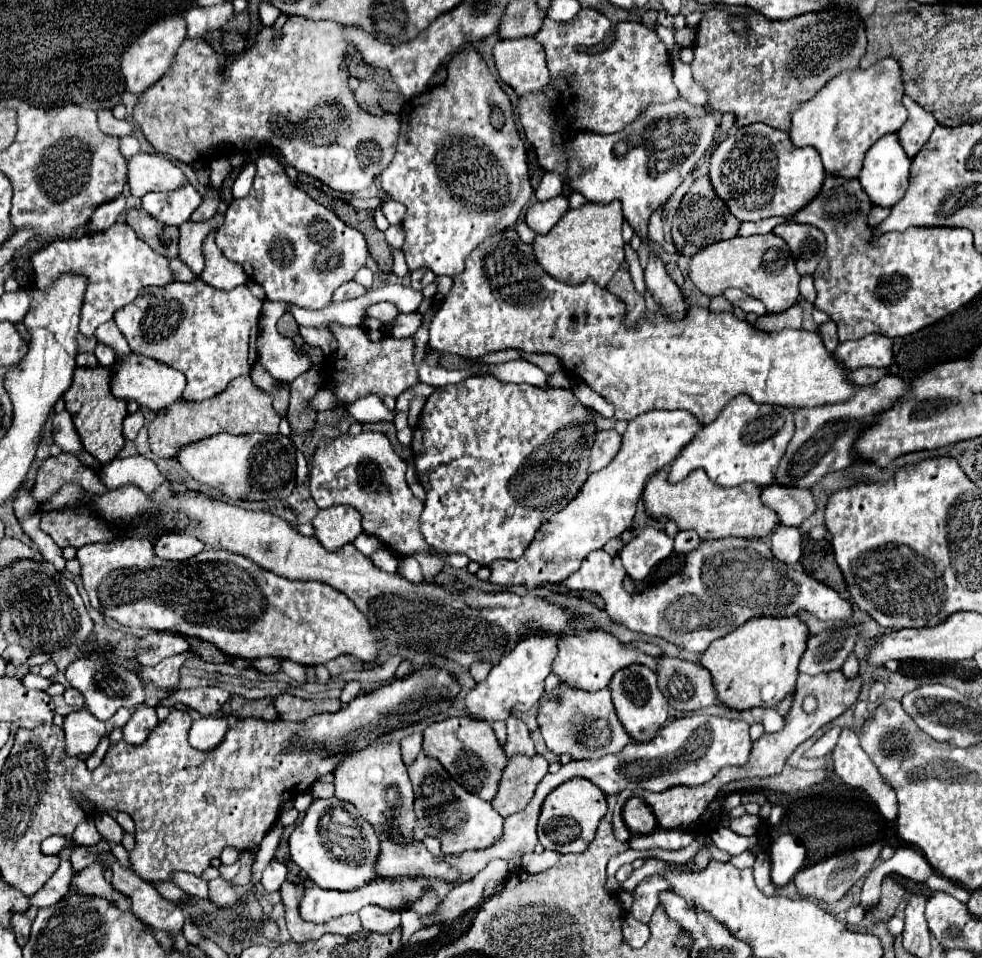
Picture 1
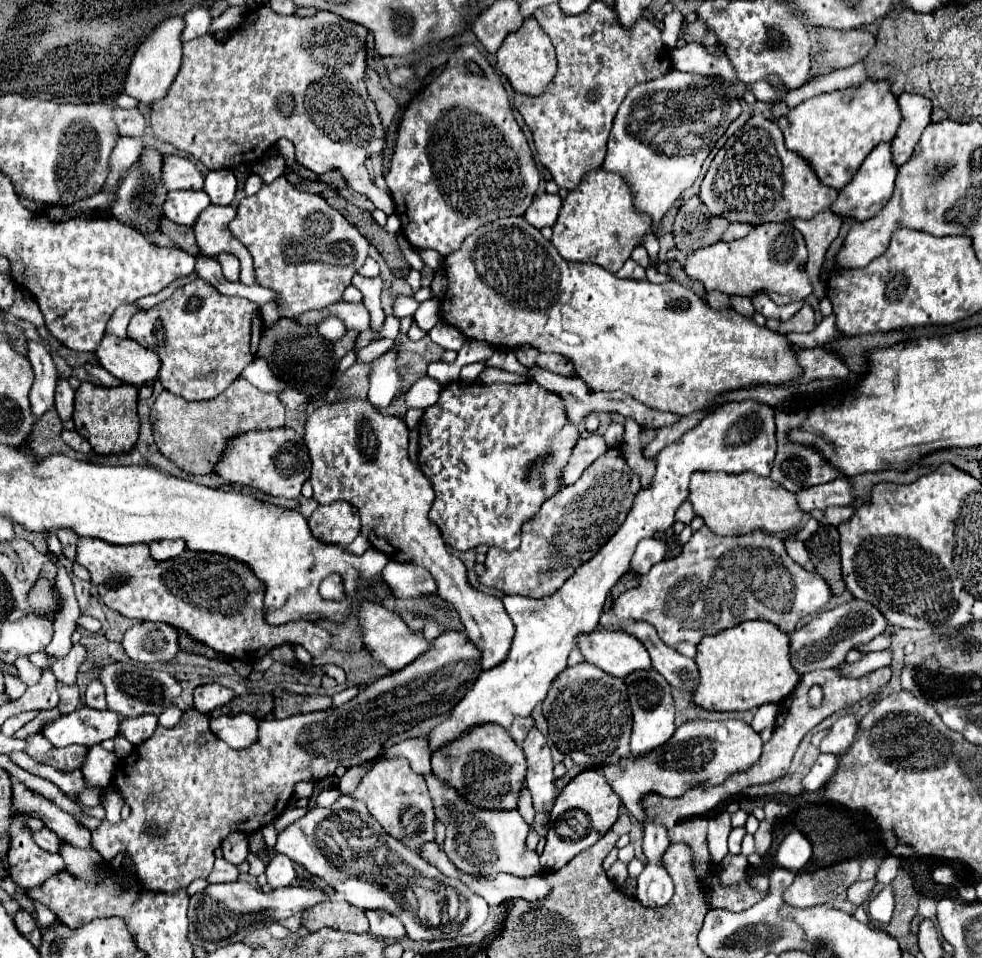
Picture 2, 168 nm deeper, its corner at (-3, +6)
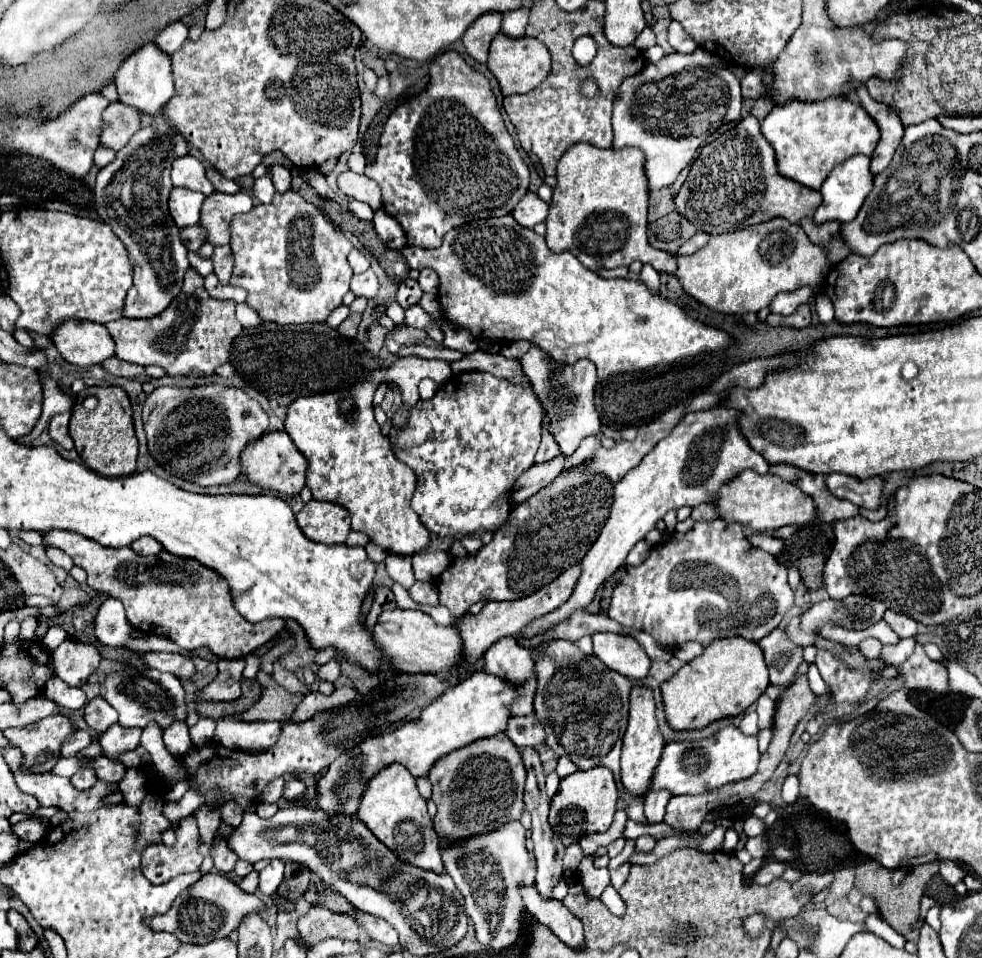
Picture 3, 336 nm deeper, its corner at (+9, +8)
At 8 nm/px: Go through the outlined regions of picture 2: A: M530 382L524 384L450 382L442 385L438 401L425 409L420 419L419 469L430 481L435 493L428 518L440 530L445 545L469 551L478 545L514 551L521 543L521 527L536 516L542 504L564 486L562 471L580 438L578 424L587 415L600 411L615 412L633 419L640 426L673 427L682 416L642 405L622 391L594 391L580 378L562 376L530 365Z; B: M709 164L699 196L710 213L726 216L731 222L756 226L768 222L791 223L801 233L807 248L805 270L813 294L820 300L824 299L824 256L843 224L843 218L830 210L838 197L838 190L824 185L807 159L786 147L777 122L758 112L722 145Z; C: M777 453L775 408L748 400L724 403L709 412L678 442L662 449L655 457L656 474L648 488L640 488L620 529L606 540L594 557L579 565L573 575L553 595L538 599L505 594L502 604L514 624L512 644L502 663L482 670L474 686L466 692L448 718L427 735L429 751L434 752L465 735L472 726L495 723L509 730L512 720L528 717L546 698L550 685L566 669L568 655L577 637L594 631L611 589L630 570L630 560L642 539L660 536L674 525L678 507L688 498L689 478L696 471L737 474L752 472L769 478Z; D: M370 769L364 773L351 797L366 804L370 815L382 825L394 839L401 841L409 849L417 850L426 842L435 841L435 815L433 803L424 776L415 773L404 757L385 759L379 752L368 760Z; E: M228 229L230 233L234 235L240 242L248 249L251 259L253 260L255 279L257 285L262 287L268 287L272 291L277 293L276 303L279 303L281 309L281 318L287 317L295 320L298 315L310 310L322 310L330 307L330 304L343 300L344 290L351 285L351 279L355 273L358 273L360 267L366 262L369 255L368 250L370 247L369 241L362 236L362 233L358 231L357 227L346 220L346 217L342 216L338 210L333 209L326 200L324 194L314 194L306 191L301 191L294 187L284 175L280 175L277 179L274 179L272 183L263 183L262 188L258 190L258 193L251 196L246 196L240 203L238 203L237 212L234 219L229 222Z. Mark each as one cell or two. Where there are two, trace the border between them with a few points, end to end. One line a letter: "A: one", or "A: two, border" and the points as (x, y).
A: two, border (530, 381), (536, 382), (548, 390), (555, 391), (564, 402), (567, 417), (577, 426)
B: two, border (829, 209), (821, 210), (809, 218), (797, 217), (791, 218), (788, 221)
C: one
D: one
E: one

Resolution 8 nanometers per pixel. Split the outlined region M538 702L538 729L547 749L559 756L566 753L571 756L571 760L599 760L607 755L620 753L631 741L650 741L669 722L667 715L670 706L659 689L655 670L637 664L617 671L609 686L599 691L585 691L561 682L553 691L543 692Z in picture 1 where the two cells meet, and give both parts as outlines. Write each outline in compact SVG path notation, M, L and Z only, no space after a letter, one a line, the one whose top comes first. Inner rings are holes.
M631 665L615 673L609 684L616 713L629 738L635 742L650 741L667 724L670 709L665 695L657 684L655 670L643 665Z
M561 682L553 691L543 692L538 702L538 729L547 749L559 756L566 753L571 760L599 760L620 753L632 741L616 713L609 686L590 692Z

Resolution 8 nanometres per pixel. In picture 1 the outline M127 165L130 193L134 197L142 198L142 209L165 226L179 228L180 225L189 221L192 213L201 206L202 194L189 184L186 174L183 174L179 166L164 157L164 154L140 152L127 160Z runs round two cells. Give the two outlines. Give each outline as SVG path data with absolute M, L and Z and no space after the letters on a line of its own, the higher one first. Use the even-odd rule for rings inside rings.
M140 152L127 160L127 165L130 193L137 198L152 192L173 191L189 184L186 174L164 154Z
M188 184L173 191L145 194L142 197L142 209L165 226L179 228L191 219L192 213L201 206L201 202L202 194Z

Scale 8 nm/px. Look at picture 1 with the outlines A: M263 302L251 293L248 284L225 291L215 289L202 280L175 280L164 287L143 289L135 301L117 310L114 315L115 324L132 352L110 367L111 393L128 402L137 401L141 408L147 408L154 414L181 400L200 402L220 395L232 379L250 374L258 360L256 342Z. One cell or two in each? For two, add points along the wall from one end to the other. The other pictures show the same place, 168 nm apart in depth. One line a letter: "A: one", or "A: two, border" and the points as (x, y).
A: two, border (132, 352), (149, 356), (178, 370), (185, 378), (185, 387), (181, 395), (182, 399)

